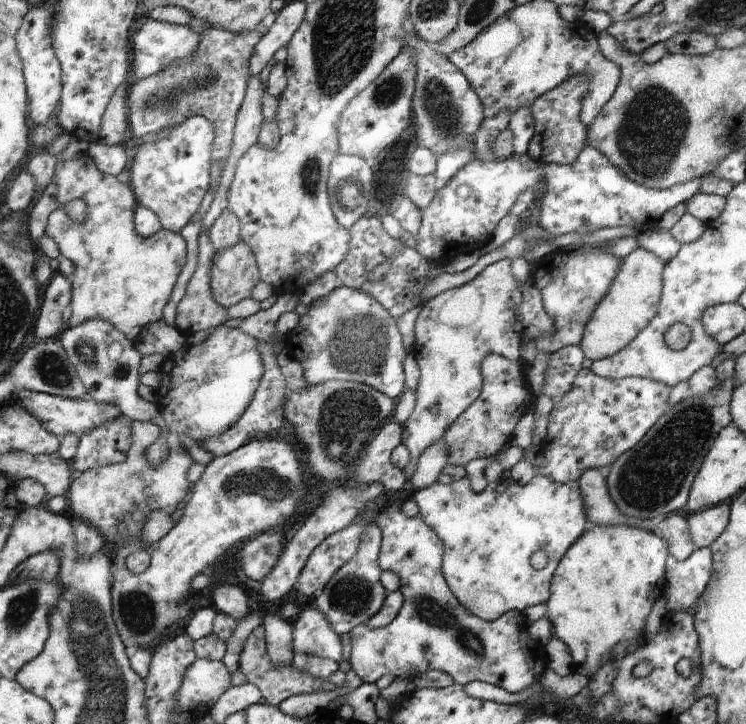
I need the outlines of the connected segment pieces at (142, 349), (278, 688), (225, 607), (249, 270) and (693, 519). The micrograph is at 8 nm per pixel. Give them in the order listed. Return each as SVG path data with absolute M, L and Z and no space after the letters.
M160 320L148 324L148 327L138 334L133 346L142 357L155 353L166 357L179 352L186 344L187 338L177 327Z
M260 626L251 632L250 636L244 644L244 649L240 654L240 662L238 668L248 679L248 683L256 686L260 690L261 696L267 705L278 707L278 704L284 702L292 696L300 694L318 693L324 681L308 676L308 672L300 672L294 666L276 666L270 660L270 654L266 650L266 642L264 640L264 628Z
M218 586L212 589L210 600L211 605L216 606L216 610L220 610L220 613L230 616L233 620L240 621L249 614L246 594L238 586Z
M239 243L215 254L210 288L212 288L214 300L224 309L238 304L245 298L251 298L254 286L260 281L258 263L256 263L256 257L248 244Z
M725 502L687 515L690 536L697 549L710 547L729 524L730 503Z

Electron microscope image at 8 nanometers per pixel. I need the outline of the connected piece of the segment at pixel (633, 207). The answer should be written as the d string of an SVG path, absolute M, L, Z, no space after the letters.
M587 145L578 159L572 166L558 165L556 163L542 163L542 177L546 181L546 192L542 198L542 206L536 215L540 218L539 227L546 230L550 235L561 236L568 233L593 233L596 230L607 227L622 228L627 226L631 228L644 227L645 225L654 226L659 222L664 213L680 203L688 203L700 190L703 178L690 180L685 184L678 184L672 188L663 190L651 190L644 188L636 182L623 176L620 168L614 164L600 150Z

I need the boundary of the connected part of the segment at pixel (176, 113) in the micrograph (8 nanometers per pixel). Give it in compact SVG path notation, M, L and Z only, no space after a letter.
M268 10L264 20L253 30L230 32L224 28L209 28L200 32L198 50L186 60L178 60L164 72L128 85L128 123L136 137L158 134L170 126L178 127L192 116L202 116L212 122L217 141L212 144L211 166L217 165L220 176L228 164L237 114L245 98L250 78L250 58L256 44L276 21L277 12Z

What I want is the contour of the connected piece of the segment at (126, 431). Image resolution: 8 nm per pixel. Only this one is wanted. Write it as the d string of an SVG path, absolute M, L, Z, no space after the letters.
M121 415L79 436L75 457L69 462L72 472L119 464L131 448L132 422Z

